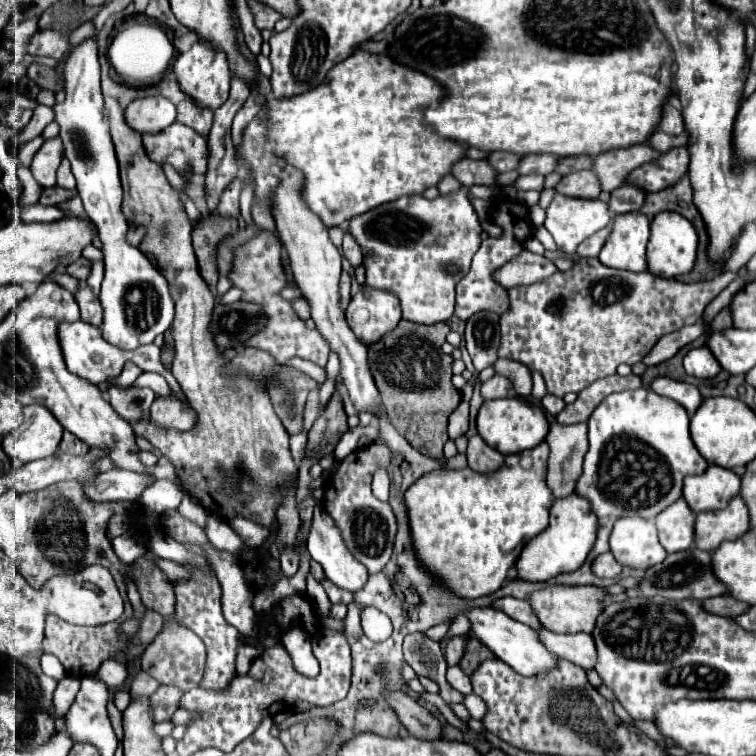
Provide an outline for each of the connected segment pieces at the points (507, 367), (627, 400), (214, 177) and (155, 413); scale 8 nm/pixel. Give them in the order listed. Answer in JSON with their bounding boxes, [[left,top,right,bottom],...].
[[496,360,532,396],[576,388,708,518],[204,76,250,214],[150,396,196,430]]

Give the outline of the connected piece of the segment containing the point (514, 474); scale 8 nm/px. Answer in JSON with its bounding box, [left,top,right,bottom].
[406,442,554,598]

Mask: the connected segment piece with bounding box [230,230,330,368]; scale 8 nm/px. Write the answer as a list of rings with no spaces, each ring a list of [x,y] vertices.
[[[266,230],[258,232],[250,242],[246,242],[242,248],[236,250],[234,270],[230,272],[232,284],[236,288],[244,290],[242,300],[258,302],[258,304],[262,304],[264,312],[270,314],[270,320],[268,320],[268,326],[264,328],[264,332],[256,334],[254,340],[250,340],[248,346],[270,352],[280,364],[284,364],[292,356],[300,356],[300,358],[312,360],[312,362],[316,362],[318,366],[324,368],[326,362],[328,362],[328,354],[330,354],[330,348],[326,348],[326,340],[322,340],[316,330],[308,330],[304,320],[300,320],[298,314],[292,310],[290,302],[282,300],[280,294],[278,294],[286,286],[284,268],[282,268],[282,262],[280,262],[280,250],[282,248],[280,248],[278,240]]]

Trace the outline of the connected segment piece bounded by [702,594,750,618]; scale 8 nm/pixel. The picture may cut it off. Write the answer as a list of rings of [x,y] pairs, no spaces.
[[[716,596],[716,598],[708,598],[702,602],[704,610],[716,616],[728,616],[734,618],[738,614],[742,614],[746,608],[750,608],[748,604],[738,604],[738,600],[730,600],[730,596]]]

